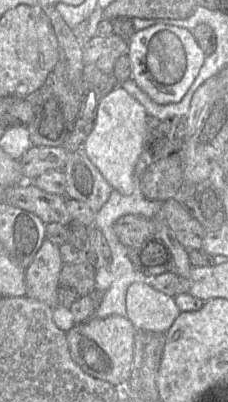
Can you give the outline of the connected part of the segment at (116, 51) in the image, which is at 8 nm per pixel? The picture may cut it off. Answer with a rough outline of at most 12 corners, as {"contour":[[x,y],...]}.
{"contour":[[116,34],[94,36],[83,48],[83,64],[112,74],[128,42]]}

